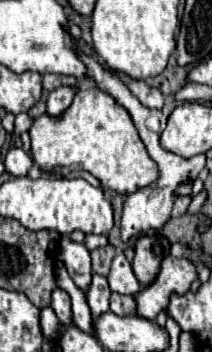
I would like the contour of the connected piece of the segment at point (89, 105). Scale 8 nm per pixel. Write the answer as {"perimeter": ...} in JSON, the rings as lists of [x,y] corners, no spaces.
{"perimeter":[[[83,81],[69,111],[59,121],[49,119],[49,115],[37,117],[29,135],[33,159],[45,173],[55,173],[59,177],[85,169],[99,179],[101,187],[121,195],[129,195],[159,179],[159,167],[139,139],[131,115],[109,93],[101,91],[93,83]]]}

